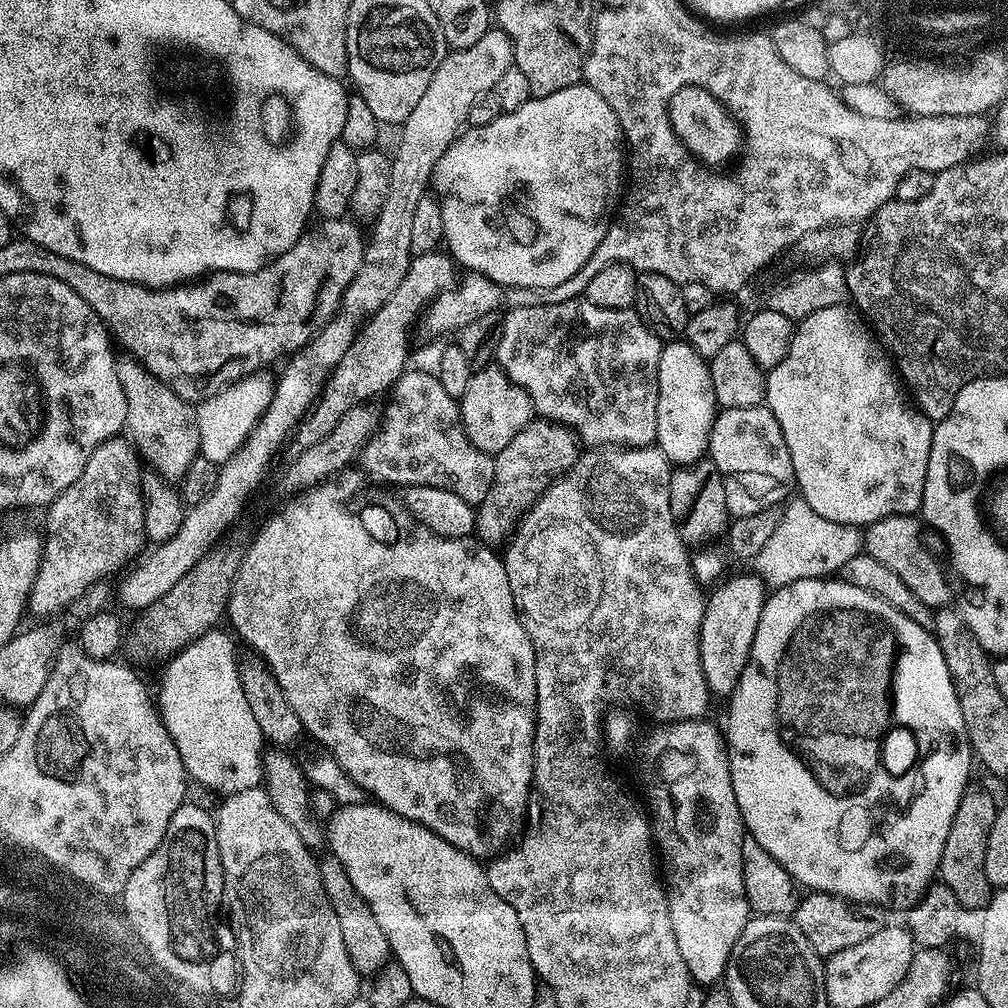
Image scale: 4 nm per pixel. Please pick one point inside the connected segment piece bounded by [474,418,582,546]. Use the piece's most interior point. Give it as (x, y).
(543, 451)

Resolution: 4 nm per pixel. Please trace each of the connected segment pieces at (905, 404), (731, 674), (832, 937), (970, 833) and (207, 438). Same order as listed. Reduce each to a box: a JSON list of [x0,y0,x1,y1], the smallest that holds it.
[[766,303,934,526],[700,576,766,698],[794,891,889,958],[939,787,998,910],[195,370,277,466]]

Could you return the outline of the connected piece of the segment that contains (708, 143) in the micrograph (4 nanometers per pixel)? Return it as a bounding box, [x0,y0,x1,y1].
[668,86,742,166]

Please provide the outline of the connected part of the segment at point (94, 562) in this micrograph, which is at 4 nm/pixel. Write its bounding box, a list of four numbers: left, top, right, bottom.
[27,439,146,618]

